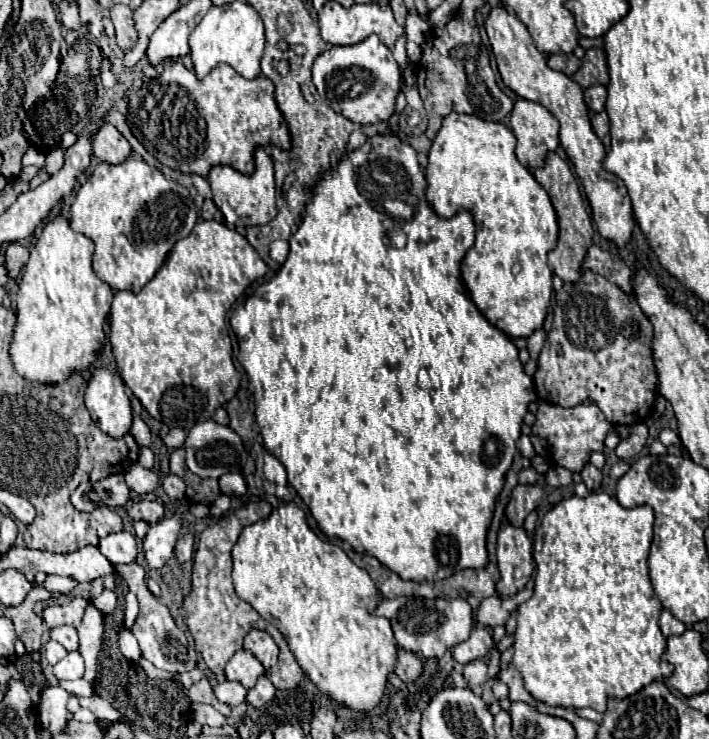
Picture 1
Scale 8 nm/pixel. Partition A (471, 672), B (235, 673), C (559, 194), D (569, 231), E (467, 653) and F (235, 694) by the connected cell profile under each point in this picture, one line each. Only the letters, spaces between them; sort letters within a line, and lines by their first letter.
A
B
C D
E
F

